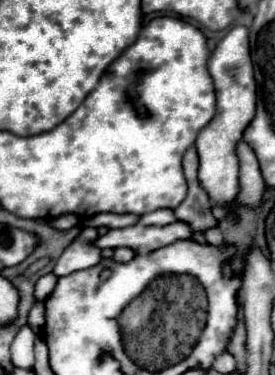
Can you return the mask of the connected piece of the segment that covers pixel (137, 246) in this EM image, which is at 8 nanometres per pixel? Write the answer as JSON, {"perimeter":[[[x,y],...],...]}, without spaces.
{"perimeter":[[[173,222],[167,226],[129,226],[119,230],[109,230],[105,236],[97,238],[99,248],[119,248],[127,246],[137,254],[149,254],[177,240],[191,240],[193,230],[185,222]]]}

